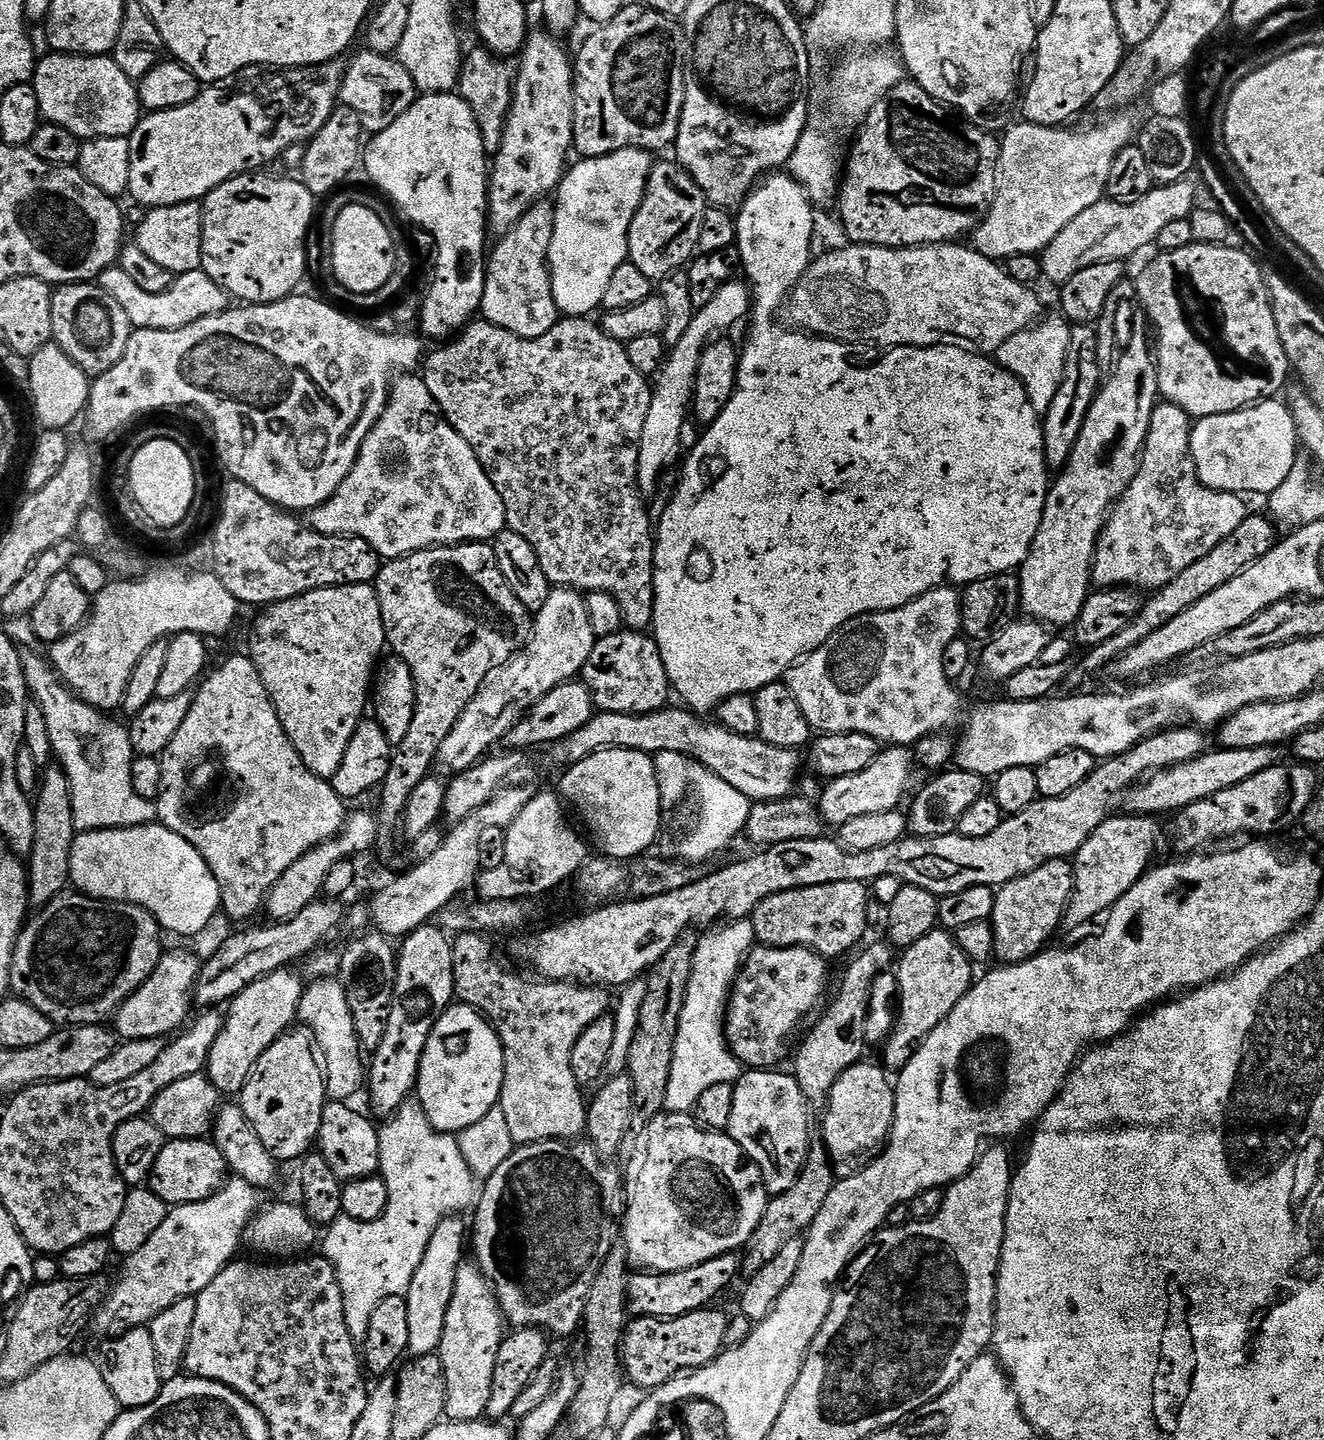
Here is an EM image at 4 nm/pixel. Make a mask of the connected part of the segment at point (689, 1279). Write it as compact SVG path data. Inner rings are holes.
M727 1252L718 1258L710 1258L710 1262L702 1262L693 1268L678 1270L677 1272L654 1272L647 1270L637 1271L627 1277L625 1298L627 1311L633 1317L659 1316L671 1318L685 1316L696 1312L700 1308L707 1308L727 1290L732 1284L732 1279L741 1269L742 1260L736 1252Z

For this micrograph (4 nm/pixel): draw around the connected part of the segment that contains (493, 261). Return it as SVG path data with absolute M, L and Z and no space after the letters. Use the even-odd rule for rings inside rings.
M547 199L537 201L528 212L514 222L509 232L503 233L496 245L491 245L490 255L486 260L484 270L484 293L480 303L479 315L489 320L494 326L510 330L518 338L533 340L542 338L557 320L561 319L562 313L556 308L554 292L552 290L552 279L548 273L548 251L550 250L550 238L554 234L555 207Z

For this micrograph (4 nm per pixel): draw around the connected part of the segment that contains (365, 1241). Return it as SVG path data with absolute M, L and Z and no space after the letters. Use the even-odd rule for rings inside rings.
M419 1103L403 1104L379 1125L378 1131L379 1175L384 1177L386 1190L390 1190L386 1210L374 1222L354 1222L342 1214L333 1224L327 1225L325 1232L328 1233L322 1236L322 1256L334 1266L342 1290L346 1326L357 1342L363 1341L366 1330L370 1328L370 1317L374 1310L378 1310L378 1302L395 1296L407 1297L410 1282L414 1282L414 1270L418 1270L422 1263L422 1254L426 1254L426 1246L430 1246L430 1238L434 1230L438 1230L438 1222L450 1215L463 1213L463 1208L471 1209L478 1196L478 1180L472 1175L470 1166L466 1166L466 1158L462 1158L459 1139L451 1132L440 1132L435 1128Z

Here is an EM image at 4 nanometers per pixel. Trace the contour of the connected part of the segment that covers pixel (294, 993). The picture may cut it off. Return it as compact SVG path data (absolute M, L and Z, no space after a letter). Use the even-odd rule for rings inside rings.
M281 970L246 986L246 990L227 1005L224 1025L218 1038L214 1038L214 1046L210 1046L206 1069L208 1080L221 1094L228 1098L239 1097L258 1058L262 1058L274 1041L293 1027L305 987L305 981L300 981L292 970Z

